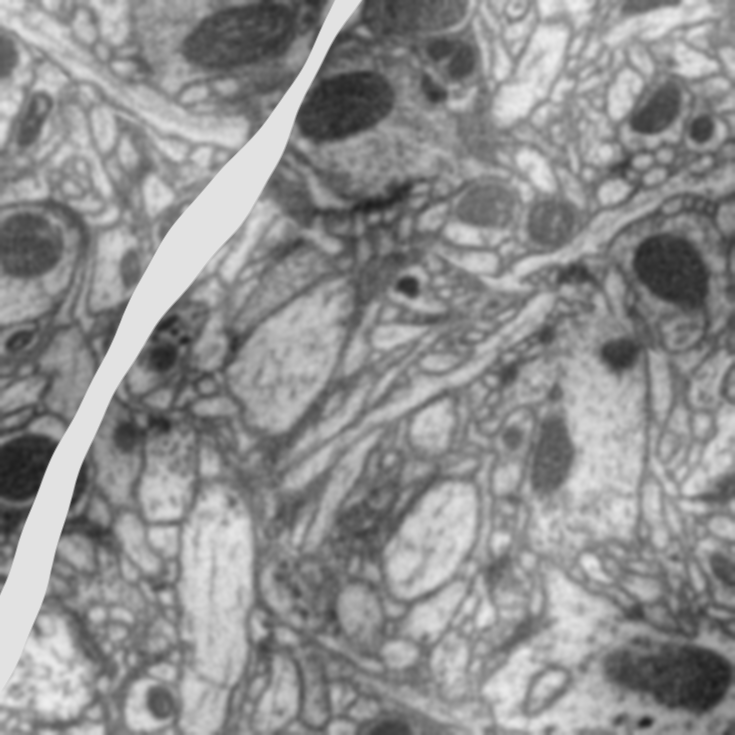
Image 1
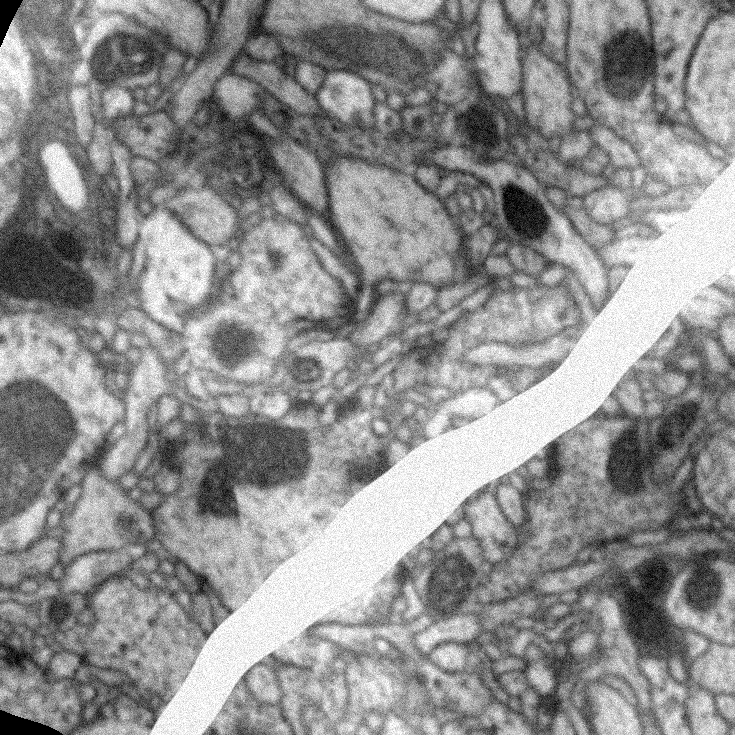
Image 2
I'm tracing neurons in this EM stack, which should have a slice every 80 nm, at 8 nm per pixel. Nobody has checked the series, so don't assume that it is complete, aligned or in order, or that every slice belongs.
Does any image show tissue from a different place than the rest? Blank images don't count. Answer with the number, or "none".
none

